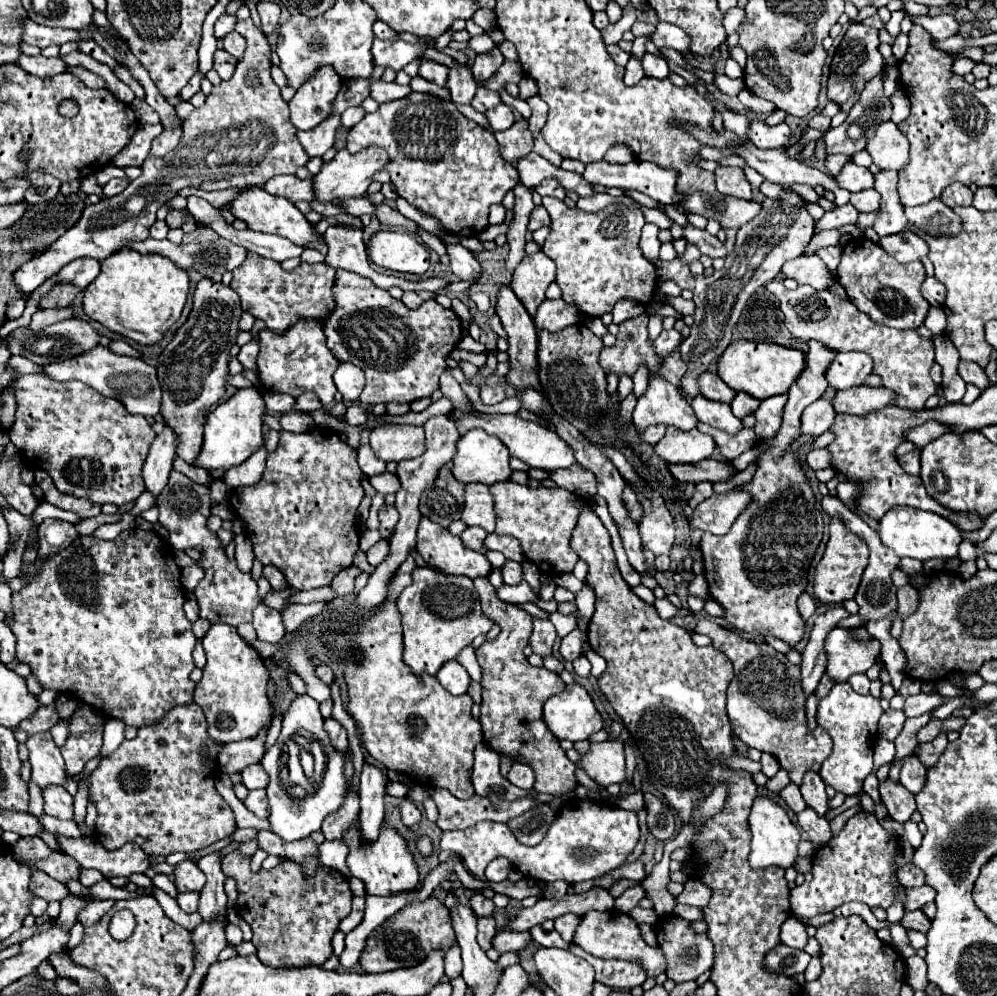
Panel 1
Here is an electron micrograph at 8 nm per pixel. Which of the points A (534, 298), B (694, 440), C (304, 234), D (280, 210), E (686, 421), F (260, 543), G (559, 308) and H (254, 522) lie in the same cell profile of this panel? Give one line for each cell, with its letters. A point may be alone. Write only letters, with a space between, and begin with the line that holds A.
A
B
C D
E
F H
G

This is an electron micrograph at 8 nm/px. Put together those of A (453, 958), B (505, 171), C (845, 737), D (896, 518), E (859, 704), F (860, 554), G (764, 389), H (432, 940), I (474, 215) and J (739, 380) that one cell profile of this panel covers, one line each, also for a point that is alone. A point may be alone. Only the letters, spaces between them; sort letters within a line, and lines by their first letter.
A
B I
C E
D
F
G J
H

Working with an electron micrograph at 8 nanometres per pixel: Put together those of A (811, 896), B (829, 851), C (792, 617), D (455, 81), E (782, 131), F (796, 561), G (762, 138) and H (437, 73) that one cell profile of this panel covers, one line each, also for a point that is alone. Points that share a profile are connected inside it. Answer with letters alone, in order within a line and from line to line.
A B
C F
D
E G
H

